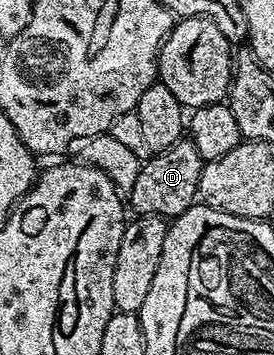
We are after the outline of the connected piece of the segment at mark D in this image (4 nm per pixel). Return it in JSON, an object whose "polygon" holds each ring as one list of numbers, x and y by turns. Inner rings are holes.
{"polygon":[[183,136,175,144,171,144,171,148,156,151,140,163,140,170,135,179,135,184,127,192,127,202,131,207,134,215,154,214,166,220,172,220,180,216,183,212,187,212,198,201,199,195,199,176,203,159,199,156,199,148,195,148,195,144,189,141,188,137]]}

